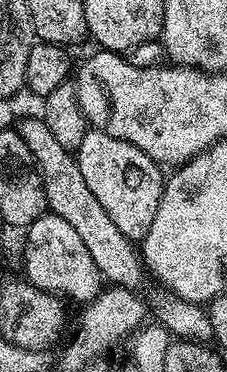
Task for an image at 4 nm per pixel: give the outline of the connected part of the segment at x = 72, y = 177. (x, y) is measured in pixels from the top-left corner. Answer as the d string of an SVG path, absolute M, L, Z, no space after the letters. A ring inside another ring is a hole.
M39 116L24 117L18 124L18 131L30 147L30 155L34 155L36 168L46 191L47 212L58 215L58 219L66 219L70 227L82 238L86 251L90 251L90 259L94 259L94 267L98 267L101 278L116 287L136 287L146 271L139 248L110 220L110 215L102 208L102 203L94 199L90 187L86 187L86 178L82 175L82 167L78 167L75 156L58 139L54 139L50 127Z

